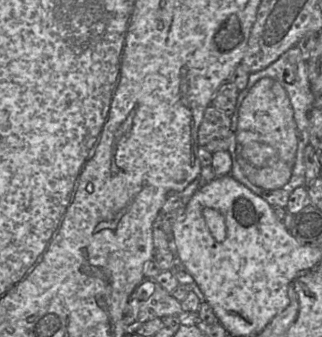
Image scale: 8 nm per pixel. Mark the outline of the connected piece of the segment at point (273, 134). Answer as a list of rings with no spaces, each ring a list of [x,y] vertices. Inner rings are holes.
[[[269,77],[261,78],[255,84],[247,83],[246,88],[239,91],[231,116],[231,134],[236,139],[243,181],[235,176],[234,169],[231,169],[231,176],[271,206],[286,208],[291,193],[300,186],[305,187],[305,165],[304,143],[301,141],[298,146],[294,112],[284,87]]]

